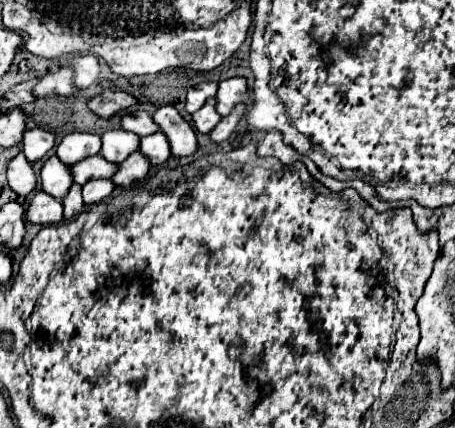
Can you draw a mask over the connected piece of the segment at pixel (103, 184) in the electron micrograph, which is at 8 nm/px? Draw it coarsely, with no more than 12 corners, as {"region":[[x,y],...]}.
{"region":[[112,179],[88,181],[82,187],[84,203],[104,201],[116,185]]}

